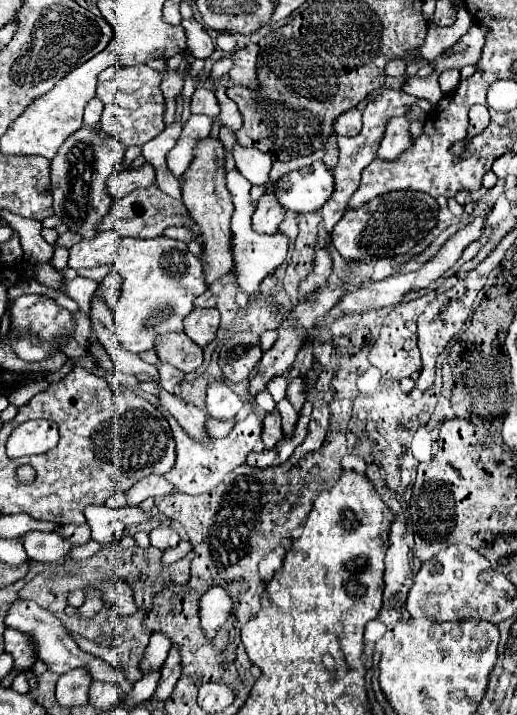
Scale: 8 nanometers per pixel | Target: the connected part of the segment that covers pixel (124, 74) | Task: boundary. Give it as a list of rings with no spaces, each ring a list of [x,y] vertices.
[[[147,64],[137,66],[121,66],[117,68],[115,76],[107,82],[97,84],[97,98],[105,104],[101,114],[101,128],[109,136],[117,136],[123,148],[129,146],[143,146],[153,140],[159,132],[163,132],[163,94],[159,82],[163,74],[151,70]]]

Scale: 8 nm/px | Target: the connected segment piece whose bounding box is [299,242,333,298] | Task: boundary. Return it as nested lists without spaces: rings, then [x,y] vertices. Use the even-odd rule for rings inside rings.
[[[317,242],[317,246],[315,246],[315,268],[299,284],[301,298],[307,298],[307,294],[315,294],[315,290],[319,290],[319,286],[323,286],[323,282],[329,280],[331,270],[333,270],[333,260],[331,260],[329,252],[325,252],[325,246]]]

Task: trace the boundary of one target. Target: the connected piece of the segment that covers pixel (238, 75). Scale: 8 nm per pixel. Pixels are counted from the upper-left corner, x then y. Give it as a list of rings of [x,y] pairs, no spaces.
[[[247,44],[245,48],[233,52],[233,68],[229,72],[231,82],[243,84],[247,88],[257,88],[257,74],[255,74],[255,62],[257,62],[259,46],[257,44]]]

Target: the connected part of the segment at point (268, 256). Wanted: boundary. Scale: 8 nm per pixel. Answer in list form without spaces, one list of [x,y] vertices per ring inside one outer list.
[[[237,170],[227,172],[227,188],[231,192],[231,200],[235,206],[233,218],[231,218],[231,250],[235,250],[235,276],[237,276],[237,286],[249,296],[255,298],[261,294],[259,286],[261,282],[271,276],[283,262],[289,250],[289,238],[283,232],[277,234],[255,234],[251,230],[251,216],[255,212],[255,202],[251,200],[251,184],[247,178],[243,178]]]

